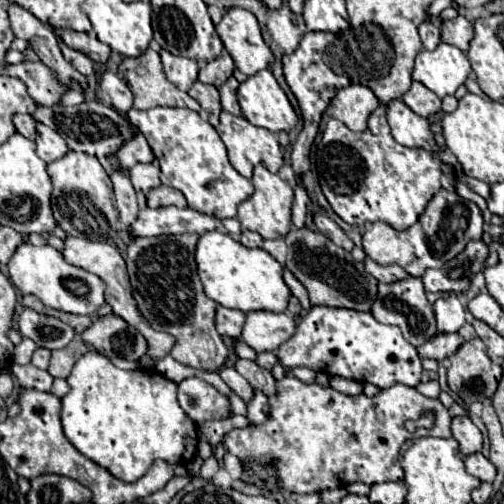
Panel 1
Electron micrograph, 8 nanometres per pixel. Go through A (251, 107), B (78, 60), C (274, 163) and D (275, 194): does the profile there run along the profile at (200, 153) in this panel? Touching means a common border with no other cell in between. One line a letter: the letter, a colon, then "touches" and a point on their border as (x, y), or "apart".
A: apart
B: apart
C: touches (228, 157)
D: touches (247, 198)

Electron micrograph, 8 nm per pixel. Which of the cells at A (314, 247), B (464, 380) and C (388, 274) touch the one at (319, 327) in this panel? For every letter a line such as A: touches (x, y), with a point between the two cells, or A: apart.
A: touches (341, 307)
B: apart
C: apart

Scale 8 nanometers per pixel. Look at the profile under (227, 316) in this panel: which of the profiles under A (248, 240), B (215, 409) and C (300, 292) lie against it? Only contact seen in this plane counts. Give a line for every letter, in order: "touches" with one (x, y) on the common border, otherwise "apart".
A: apart
B: apart
C: apart

